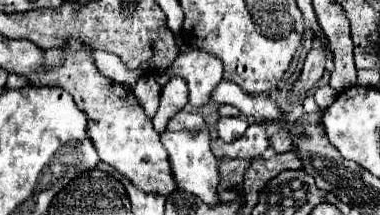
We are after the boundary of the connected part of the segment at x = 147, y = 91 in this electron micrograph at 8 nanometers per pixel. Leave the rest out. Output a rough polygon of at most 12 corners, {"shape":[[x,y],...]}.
{"shape":[[152,75],[142,77],[134,95],[148,119],[156,115],[160,87]]}

